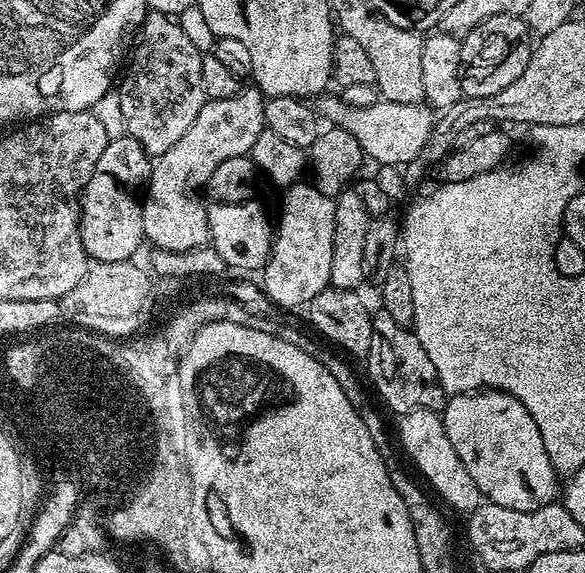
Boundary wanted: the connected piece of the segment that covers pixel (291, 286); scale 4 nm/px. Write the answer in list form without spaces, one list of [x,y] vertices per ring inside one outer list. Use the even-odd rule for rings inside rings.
[[[297,182],[283,189],[284,205],[280,208],[280,225],[275,225],[272,254],[262,269],[262,289],[280,310],[303,309],[332,283],[330,258],[334,242],[336,201],[319,192],[315,183],[304,183]]]

